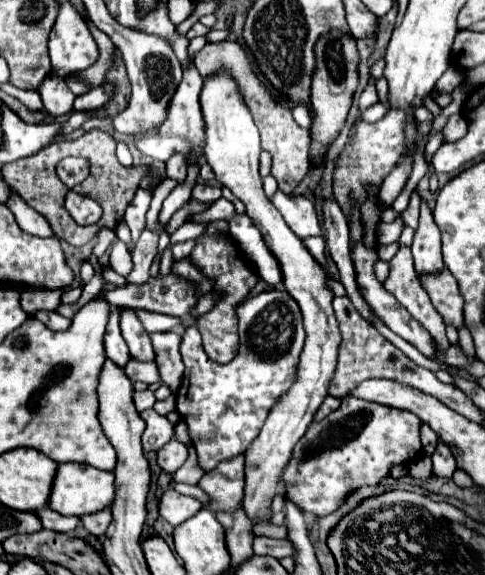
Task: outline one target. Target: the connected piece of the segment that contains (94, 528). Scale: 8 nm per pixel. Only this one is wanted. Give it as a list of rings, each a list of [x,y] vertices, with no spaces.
[[[104,509],[104,511],[100,511],[100,513],[86,515],[86,517],[82,517],[80,521],[82,521],[82,525],[84,525],[92,535],[104,535],[106,529],[108,529],[108,525],[110,525],[110,521],[112,521],[112,513],[110,513],[110,509]]]

